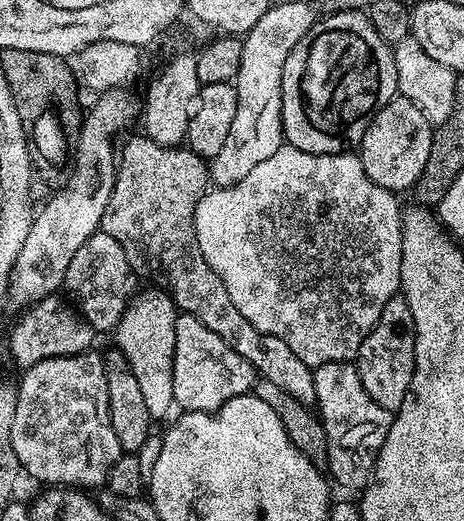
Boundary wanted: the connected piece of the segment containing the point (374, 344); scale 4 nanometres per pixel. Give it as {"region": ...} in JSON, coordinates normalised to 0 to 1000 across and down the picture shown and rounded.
{"region":[[[851,570],[828,585],[828,601],[810,624],[784,647],[767,683],[767,702],[793,762],[810,770],[830,789],[853,793],[888,739],[892,687],[897,685],[897,616],[888,616],[888,593],[879,593],[875,576]]]}

